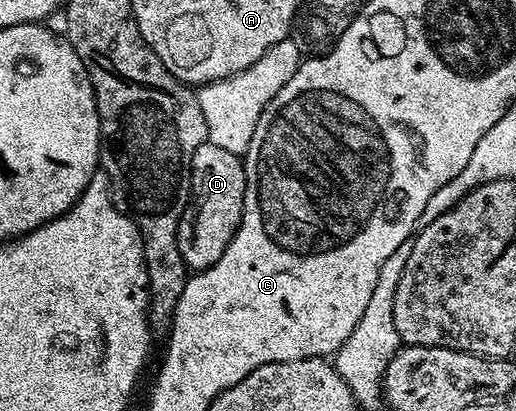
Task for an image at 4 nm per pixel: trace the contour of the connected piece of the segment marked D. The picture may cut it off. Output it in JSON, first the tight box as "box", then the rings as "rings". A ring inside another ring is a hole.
{"box":[177,142,245,271],"rings":[[[203,142],[197,152],[193,152],[191,161],[191,176],[189,179],[189,197],[187,207],[183,210],[183,215],[177,228],[177,248],[185,260],[185,264],[192,271],[208,270],[229,248],[233,240],[235,230],[241,224],[243,215],[243,205],[245,204],[245,168],[243,158],[233,152],[225,152],[225,148],[217,148],[217,144]]]}

